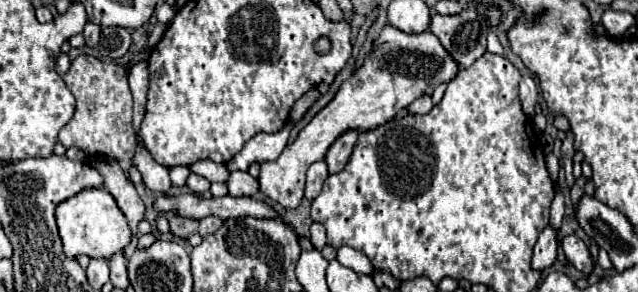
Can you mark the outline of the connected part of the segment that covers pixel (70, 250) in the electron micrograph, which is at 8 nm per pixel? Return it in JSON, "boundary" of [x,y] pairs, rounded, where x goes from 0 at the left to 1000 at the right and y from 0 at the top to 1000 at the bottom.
{"boundary":[[[143,640],[89,702],[89,771],[99,818],[99,860],[108,880],[171,880],[196,853],[205,825],[205,784],[199,743],[187,716],[180,675],[165,640]]]}

